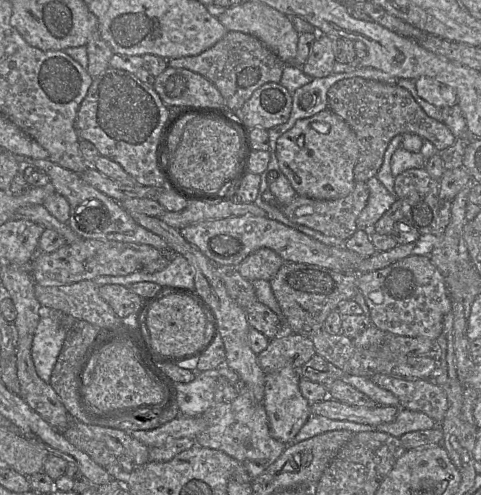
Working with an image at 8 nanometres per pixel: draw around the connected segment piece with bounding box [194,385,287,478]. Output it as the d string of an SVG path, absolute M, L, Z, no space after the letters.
M245 388L238 396L228 403L214 403L205 410L202 415L207 421L207 428L194 439L197 445L225 452L229 456L243 463L251 478L261 475L272 463L274 463L286 448L286 444L272 437L269 428L268 416L262 402L257 402L251 390Z

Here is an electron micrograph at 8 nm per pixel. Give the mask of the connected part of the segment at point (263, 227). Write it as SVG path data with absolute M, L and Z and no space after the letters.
M236 216L205 221L179 230L180 234L197 247L215 265L237 267L250 254L261 248L275 251L284 262L316 265L341 274L355 274L363 257L346 248L329 246L302 232L267 216Z

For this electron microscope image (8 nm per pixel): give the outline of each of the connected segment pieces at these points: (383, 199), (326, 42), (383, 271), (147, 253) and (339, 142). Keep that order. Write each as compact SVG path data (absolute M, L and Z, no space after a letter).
M376 176L367 182L369 197L366 206L357 218L357 229L365 231L368 235L374 233L375 223L392 206L397 197L389 193Z
M318 34L307 61L301 67L305 74L312 78L323 78L333 74L336 63L334 40L327 35Z
M410 255L387 267L356 275L357 286L369 308L369 318L377 328L400 336L425 337L435 341L441 334L443 319L452 310L445 280L429 257Z
M80 239L78 242L75 242L73 244L65 244L58 250L52 252L52 253L41 253L39 252L39 245L38 245L38 251L35 257L31 261L31 275L34 279L35 283L41 284L43 286L62 286L67 284L72 284L76 282L80 282L83 280L94 280L95 278L99 276L126 276L133 272L140 271L144 266L149 264L152 261L155 261L159 259L161 256L161 251L146 244L138 244L138 243L131 243L131 242L120 242L120 241L113 241L113 240L99 240L99 239Z
M325 109L309 118L297 120L294 126L277 140L276 156L280 170L299 196L336 200L349 195L354 187L354 167L359 157L359 143L351 127L330 109Z

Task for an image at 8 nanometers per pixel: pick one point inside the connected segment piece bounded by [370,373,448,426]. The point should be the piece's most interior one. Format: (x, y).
(422, 395)

